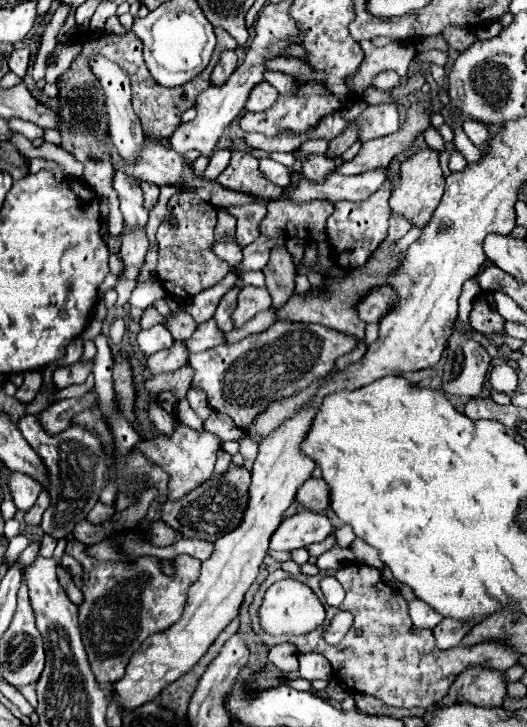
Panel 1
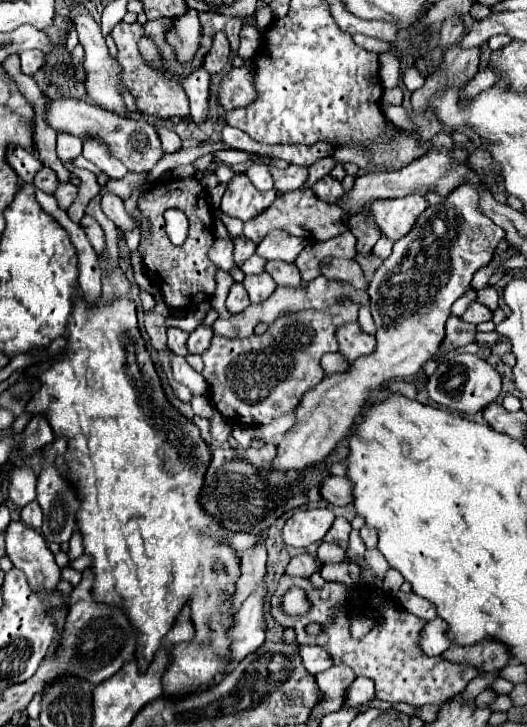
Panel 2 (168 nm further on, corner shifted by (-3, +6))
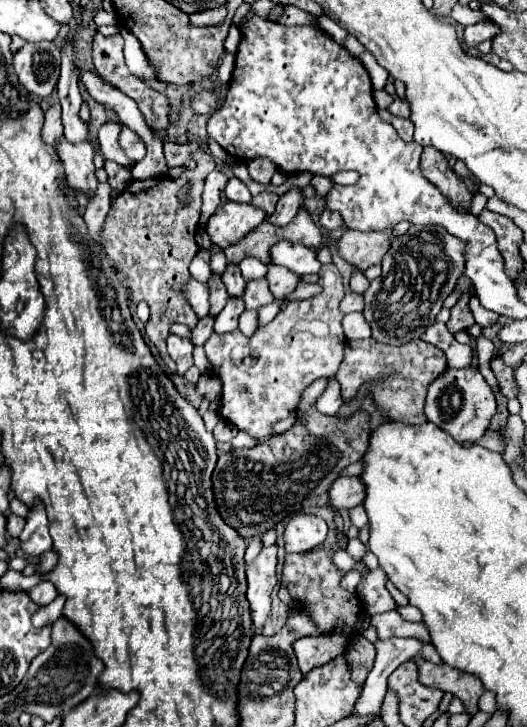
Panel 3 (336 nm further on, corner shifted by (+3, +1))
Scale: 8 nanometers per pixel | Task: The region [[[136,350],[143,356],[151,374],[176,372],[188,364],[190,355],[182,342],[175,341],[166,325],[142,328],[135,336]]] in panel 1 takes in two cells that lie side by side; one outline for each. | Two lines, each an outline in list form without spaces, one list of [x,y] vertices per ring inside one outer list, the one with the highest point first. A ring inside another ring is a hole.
[[[157,324],[151,326],[151,328],[141,327],[141,330],[135,336],[135,342],[136,350],[143,358],[146,358],[155,354],[155,352],[159,352],[159,350],[171,348],[176,341],[165,324]]]
[[[176,341],[171,348],[159,350],[155,354],[144,358],[145,368],[151,374],[176,372],[185,364],[188,364],[190,355],[182,342]]]

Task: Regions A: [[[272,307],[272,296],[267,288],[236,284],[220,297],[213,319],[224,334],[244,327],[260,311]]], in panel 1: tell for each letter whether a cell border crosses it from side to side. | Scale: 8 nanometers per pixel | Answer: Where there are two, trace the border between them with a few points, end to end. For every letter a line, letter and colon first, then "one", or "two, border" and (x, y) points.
A: two, border (241, 285), (236, 296), (234, 308), (229, 317), (234, 328)

